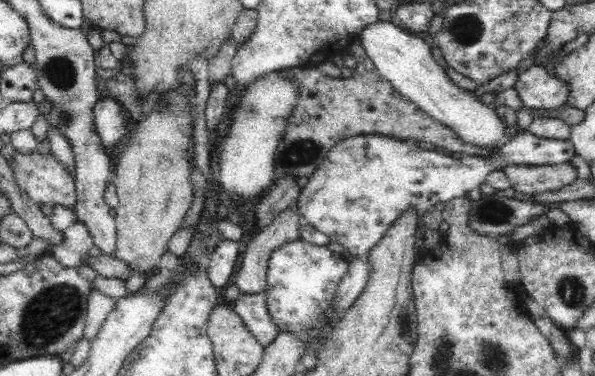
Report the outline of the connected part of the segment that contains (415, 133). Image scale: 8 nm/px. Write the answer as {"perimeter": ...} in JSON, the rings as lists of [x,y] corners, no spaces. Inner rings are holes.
{"perimeter":[[[360,39],[352,41],[352,47],[348,49],[354,53],[354,59],[358,63],[358,69],[352,71],[350,79],[342,77],[328,77],[316,67],[302,67],[302,69],[280,69],[276,71],[282,79],[290,81],[298,89],[296,105],[292,107],[284,135],[280,137],[276,145],[274,155],[274,179],[260,191],[260,195],[254,195],[250,199],[250,205],[260,205],[272,187],[286,177],[312,177],[316,167],[326,159],[326,155],[332,151],[332,147],[348,137],[354,135],[388,135],[402,141],[416,141],[416,143],[436,143],[438,147],[444,147],[446,153],[462,153],[464,157],[480,157],[488,159],[500,151],[500,147],[476,147],[470,143],[464,143],[456,131],[448,129],[446,125],[440,125],[440,121],[428,117],[426,111],[422,111],[416,103],[402,97],[394,85],[380,75],[380,71],[374,67],[374,63],[368,59],[364,49],[360,47]]]}

